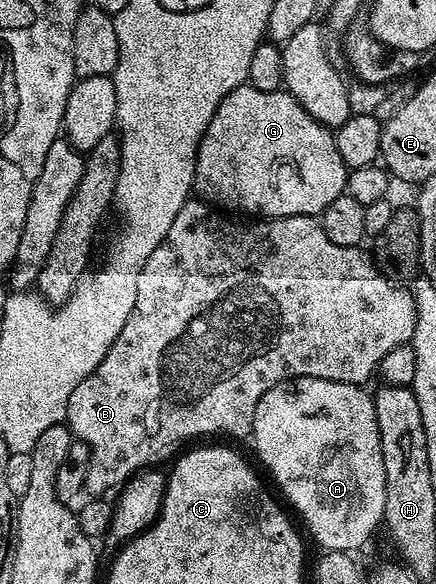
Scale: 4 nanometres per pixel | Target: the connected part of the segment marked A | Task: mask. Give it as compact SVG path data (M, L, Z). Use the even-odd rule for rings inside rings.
M298 376L289 378L283 384L275 384L269 392L264 392L256 404L254 418L252 419L251 443L256 443L256 452L260 455L262 463L268 467L270 475L276 479L278 487L284 491L284 496L296 507L298 515L304 519L308 532L321 544L321 549L330 552L355 553L381 527L386 506L386 466L382 458L382 442L376 421L376 401L371 391L365 390L359 384L343 384L337 380L323 380L317 376Z

